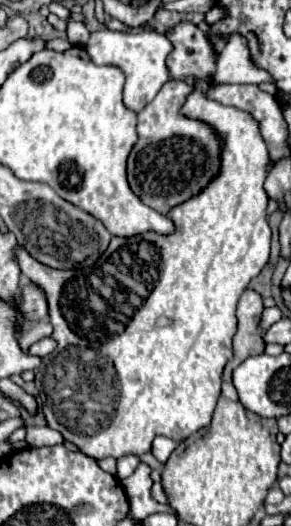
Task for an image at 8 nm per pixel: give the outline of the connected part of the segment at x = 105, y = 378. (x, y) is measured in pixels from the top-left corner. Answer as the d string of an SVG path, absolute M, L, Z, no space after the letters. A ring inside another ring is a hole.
M182 20L178 22L176 26L168 28L164 32L168 36L168 40L174 44L174 50L168 54L168 72L170 72L170 78L172 80L182 80L186 84L192 86L192 92L188 94L184 106L180 108L180 112L192 120L200 120L204 124L208 124L216 136L220 138L220 170L216 174L216 178L212 178L208 182L208 186L192 196L192 200L186 200L186 202L192 202L192 210L174 210L174 216L176 216L176 232L174 234L168 234L168 236L160 236L158 232L144 232L144 234L138 234L138 236L132 236L132 238L112 238L108 250L102 254L100 262L98 262L98 274L102 278L102 290L96 290L96 286L92 284L92 278L82 278L82 290L86 296L82 296L82 300L62 300L62 270L54 270L50 266L44 266L40 264L38 260L34 260L22 246L16 246L16 262L20 264L20 272L22 276L26 276L30 282L34 282L44 294L46 294L46 302L48 302L48 316L50 316L50 322L54 326L54 334L52 338L58 342L56 350L48 356L42 358L42 364L38 368L38 374L36 374L36 388L40 392L40 400L42 400L42 414L46 418L46 424L48 428L60 432L64 436L64 440L72 442L78 446L78 450L94 460L104 460L104 458L114 458L114 460L120 460L128 454L132 456L140 456L140 454L146 454L152 450L152 442L156 436L166 436L166 438L172 438L176 442L182 442L186 440L188 436L192 436L194 432L198 432L200 428L208 426L210 424L210 418L212 418L212 412L216 408L216 402L220 398L220 384L222 384L222 372L224 372L224 366L233 357L232 340L234 334L236 334L236 304L242 296L242 292L248 288L250 280L254 276L258 276L262 272L262 268L268 264L268 258L270 258L270 238L272 238L272 230L268 226L268 214L266 214L266 206L268 206L268 194L264 190L264 180L266 176L272 172L274 164L270 160L270 154L268 154L268 148L264 144L264 138L260 136L260 126L258 122L244 110L238 110L238 108L232 108L232 106L224 106L212 98L208 98L208 90L210 86L214 86L212 82L212 76L216 72L216 62L218 62L218 52L216 52L216 46L214 42L210 40L208 34L204 34L196 24L188 22L188 20ZM166 316L170 320L170 324L160 324L160 318Z

